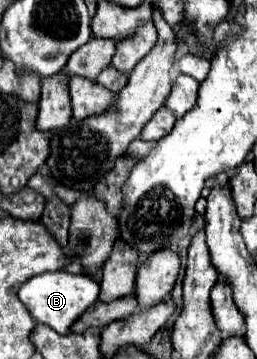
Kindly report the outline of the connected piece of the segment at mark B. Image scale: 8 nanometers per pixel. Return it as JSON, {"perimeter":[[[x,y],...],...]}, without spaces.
{"perimeter":[[[54,270],[54,272],[42,272],[30,280],[26,280],[20,290],[18,298],[28,308],[32,318],[36,322],[48,324],[56,332],[68,334],[74,320],[78,320],[96,300],[98,300],[100,284],[84,274],[70,274],[66,270]]]}

